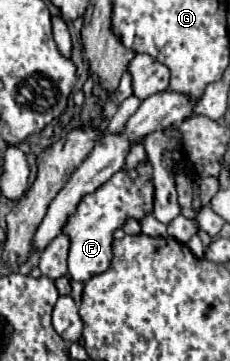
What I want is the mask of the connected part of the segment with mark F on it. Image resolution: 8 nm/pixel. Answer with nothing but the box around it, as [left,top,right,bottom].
[62,161,154,281]

